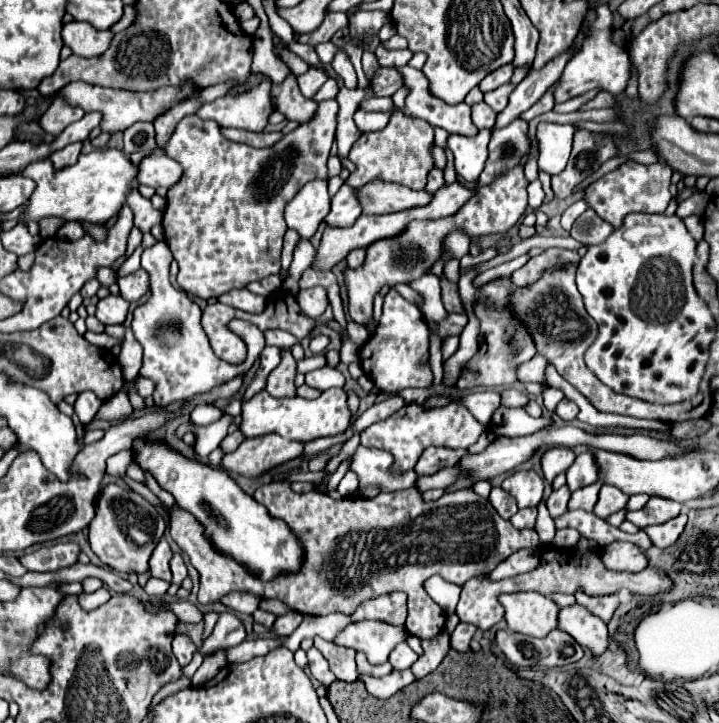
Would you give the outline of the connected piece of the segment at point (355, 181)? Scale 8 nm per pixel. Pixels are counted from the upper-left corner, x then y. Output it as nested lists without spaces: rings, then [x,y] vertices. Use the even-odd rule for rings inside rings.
[[[391,112],[391,118],[383,130],[365,132],[353,144],[349,158],[355,164],[355,172],[345,180],[345,184],[357,188],[367,184],[371,178],[381,176],[383,180],[405,184],[413,190],[423,190],[427,182],[427,172],[433,168],[433,158],[429,148],[433,144],[433,126],[419,126],[421,120],[407,118],[403,112]]]

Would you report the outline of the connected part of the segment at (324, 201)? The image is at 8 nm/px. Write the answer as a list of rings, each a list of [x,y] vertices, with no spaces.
[[[319,178],[307,182],[285,206],[287,226],[297,230],[303,238],[311,238],[327,214],[329,214],[327,182],[321,182]]]

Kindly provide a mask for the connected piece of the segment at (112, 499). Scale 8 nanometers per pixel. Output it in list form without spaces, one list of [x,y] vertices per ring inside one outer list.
[[[109,484],[97,498],[95,518],[89,524],[89,544],[103,564],[117,572],[145,574],[149,570],[149,556],[167,528],[165,516],[133,490]]]

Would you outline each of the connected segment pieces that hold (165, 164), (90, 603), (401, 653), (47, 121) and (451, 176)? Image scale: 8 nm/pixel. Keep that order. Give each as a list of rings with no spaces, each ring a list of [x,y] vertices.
[[[149,154],[139,162],[137,182],[145,186],[169,188],[181,178],[181,166],[165,154]]]
[[[99,588],[99,590],[93,592],[93,594],[81,594],[81,596],[79,596],[79,606],[89,612],[89,610],[95,610],[95,608],[99,608],[101,604],[105,604],[109,598],[111,598],[109,590]]]
[[[401,642],[391,654],[389,654],[389,662],[395,670],[405,670],[405,668],[411,668],[411,664],[417,660],[417,654],[405,644]]]
[[[53,100],[53,104],[49,106],[49,110],[45,112],[45,116],[39,120],[41,128],[53,136],[59,136],[61,130],[65,130],[69,124],[77,122],[85,112],[81,108],[73,108],[69,104],[65,104],[63,100]]]
[[[445,148],[444,152],[445,152],[445,155],[447,158],[447,166],[443,172],[444,180],[445,180],[445,184],[451,184],[451,183],[455,182],[456,177],[457,177],[457,173],[456,173],[455,167],[454,167],[454,157],[449,148]]]

